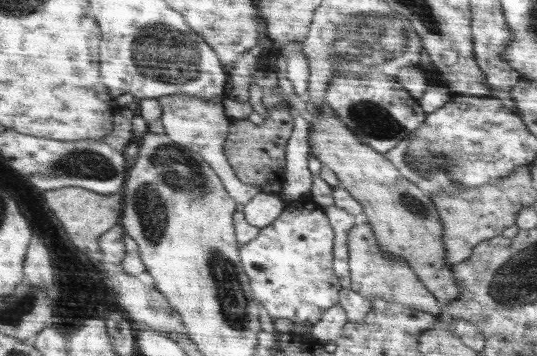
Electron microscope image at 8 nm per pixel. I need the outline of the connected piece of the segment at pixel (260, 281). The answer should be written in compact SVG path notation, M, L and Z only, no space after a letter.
M299 198L287 203L279 218L268 227L263 227L250 242L241 245L240 255L252 286L255 300L263 305L272 319L287 318L295 322L319 323L328 308L339 304L339 277L334 266L335 232L325 212L315 208L307 198Z

